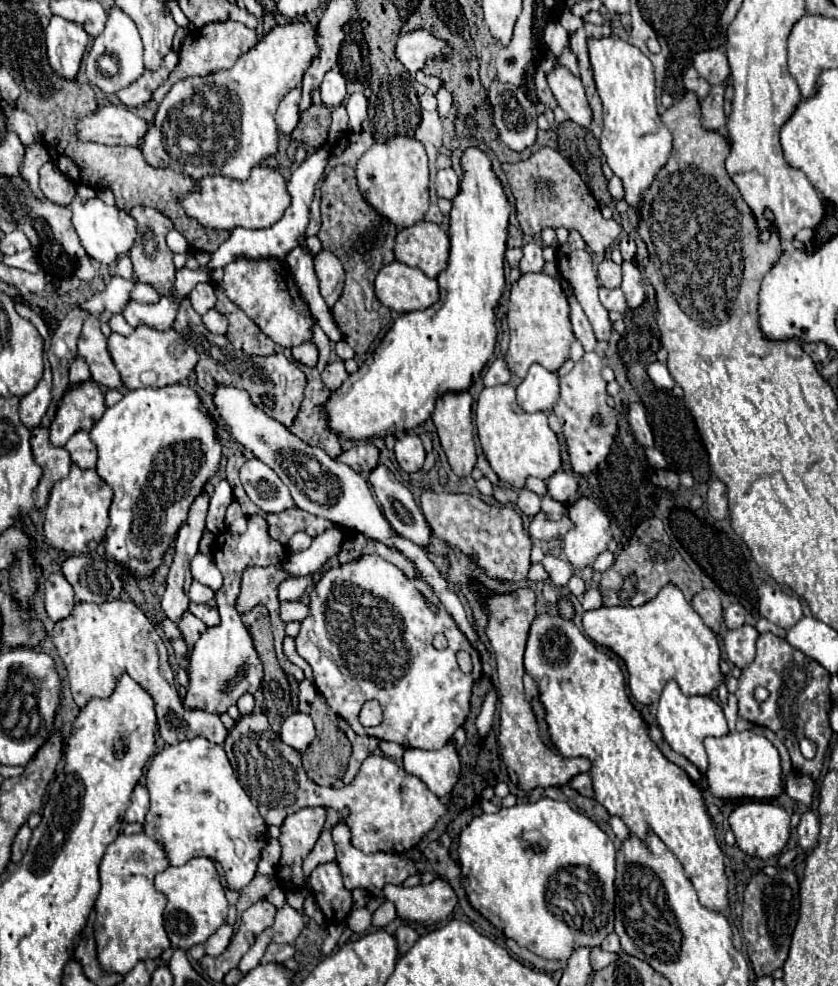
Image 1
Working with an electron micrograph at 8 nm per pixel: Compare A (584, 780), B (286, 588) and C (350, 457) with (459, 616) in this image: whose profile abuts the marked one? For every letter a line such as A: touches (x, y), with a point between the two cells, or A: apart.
A: apart
B: apart
C: touches (348, 465)

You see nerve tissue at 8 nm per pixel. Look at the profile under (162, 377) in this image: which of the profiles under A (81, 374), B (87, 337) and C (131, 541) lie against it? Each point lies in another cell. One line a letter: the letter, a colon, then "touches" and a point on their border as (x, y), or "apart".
A: apart
B: touches (114, 364)
C: touches (152, 387)

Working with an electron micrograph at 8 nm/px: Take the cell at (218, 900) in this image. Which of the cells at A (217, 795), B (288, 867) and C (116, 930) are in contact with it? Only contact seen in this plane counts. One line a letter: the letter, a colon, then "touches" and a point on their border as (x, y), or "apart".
A: touches (190, 859)
B: apart
C: touches (165, 905)

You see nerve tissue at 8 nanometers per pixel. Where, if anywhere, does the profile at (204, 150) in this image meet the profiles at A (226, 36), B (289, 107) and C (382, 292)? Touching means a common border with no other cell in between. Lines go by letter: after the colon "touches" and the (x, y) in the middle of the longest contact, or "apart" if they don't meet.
A: touches (212, 73)
B: touches (279, 104)
C: apart

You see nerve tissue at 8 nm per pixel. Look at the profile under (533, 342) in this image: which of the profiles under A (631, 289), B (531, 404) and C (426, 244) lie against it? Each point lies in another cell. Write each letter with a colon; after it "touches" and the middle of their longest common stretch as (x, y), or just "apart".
A: apart
B: touches (541, 365)
C: apart

